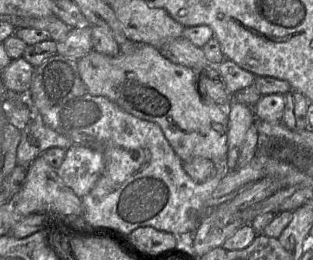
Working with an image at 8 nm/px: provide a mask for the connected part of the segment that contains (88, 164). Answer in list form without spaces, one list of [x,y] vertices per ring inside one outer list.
[[[74,144],[66,150],[56,172],[64,184],[82,198],[95,186],[103,169],[104,157],[101,151]]]

